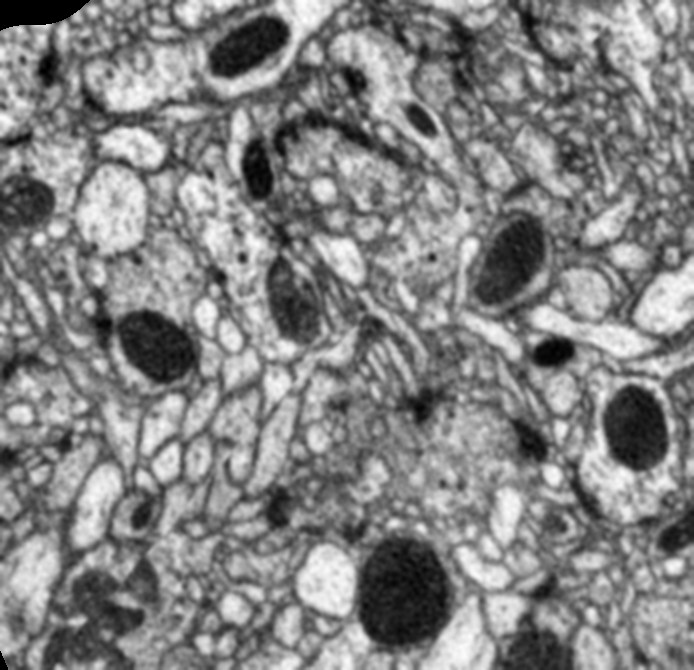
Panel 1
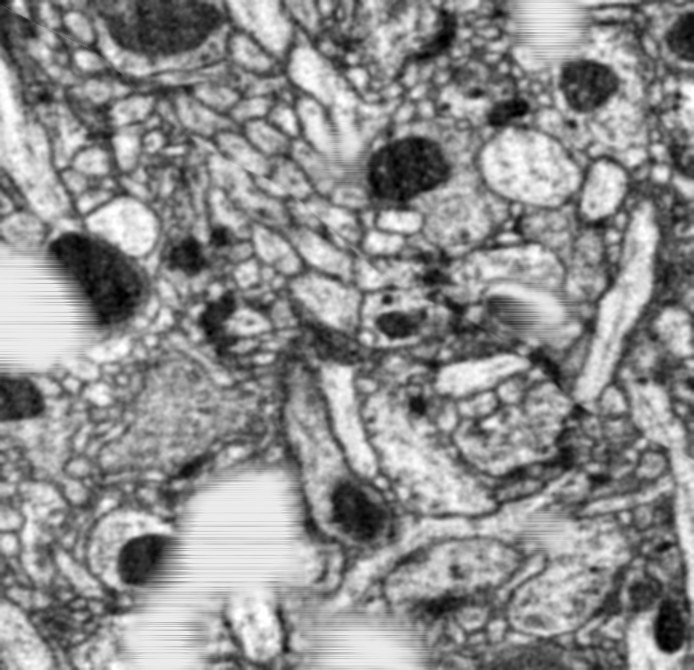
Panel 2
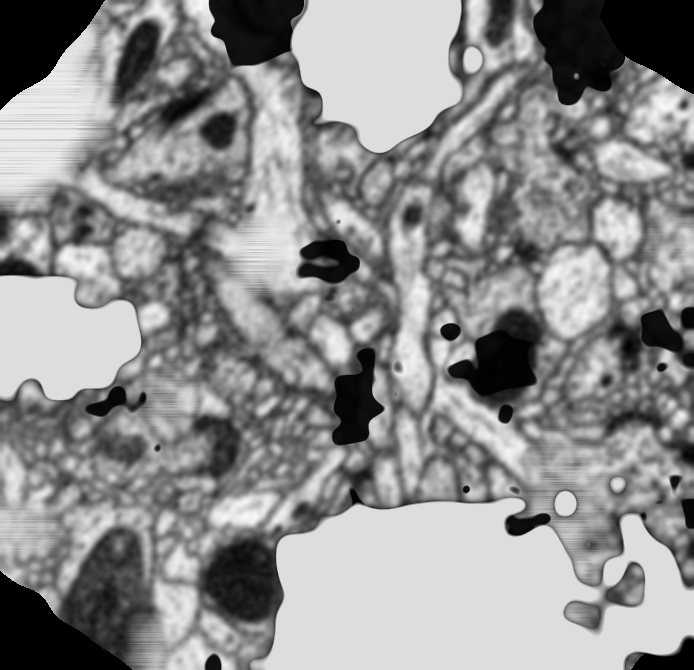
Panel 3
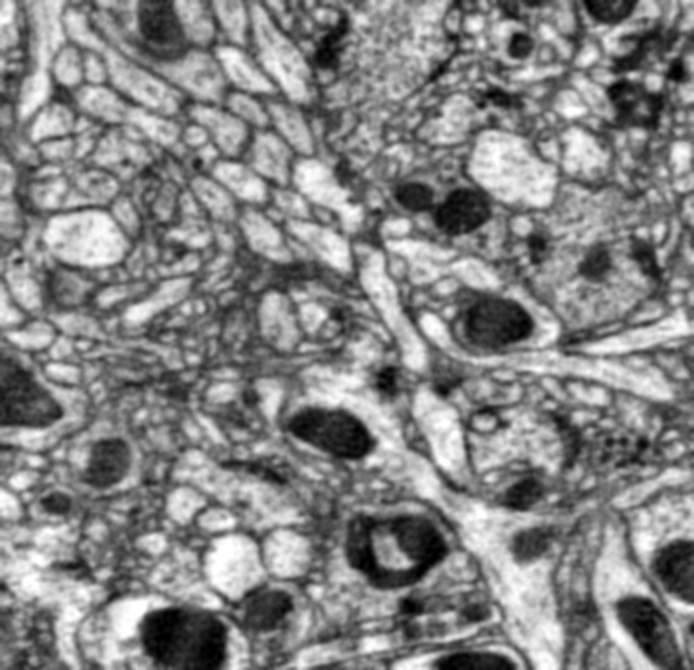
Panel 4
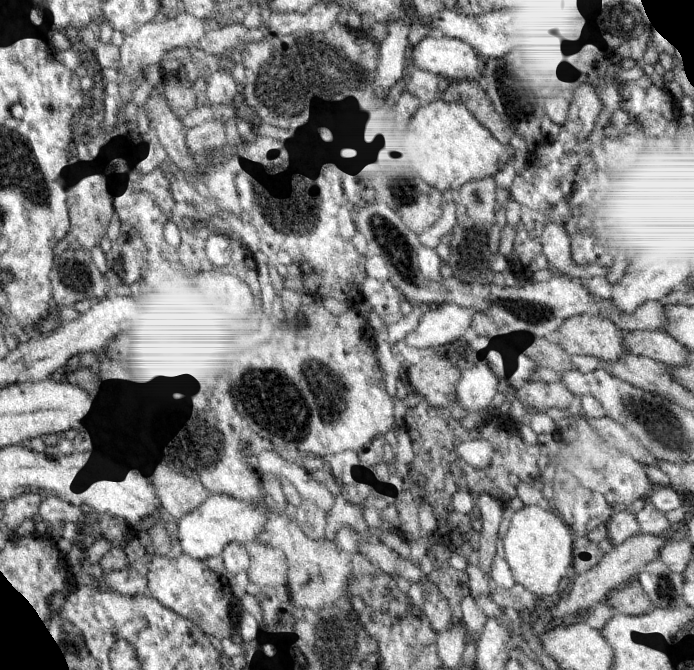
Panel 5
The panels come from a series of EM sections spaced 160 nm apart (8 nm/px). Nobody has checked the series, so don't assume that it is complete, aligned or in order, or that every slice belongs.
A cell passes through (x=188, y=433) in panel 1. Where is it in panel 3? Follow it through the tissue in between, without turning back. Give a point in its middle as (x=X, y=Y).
(x=474, y=484)

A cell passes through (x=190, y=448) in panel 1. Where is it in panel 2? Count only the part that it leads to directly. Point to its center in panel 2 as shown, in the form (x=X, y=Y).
(x=270, y=139)

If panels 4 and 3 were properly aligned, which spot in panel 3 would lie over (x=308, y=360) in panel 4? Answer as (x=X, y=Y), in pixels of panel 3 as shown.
(x=308, y=340)

